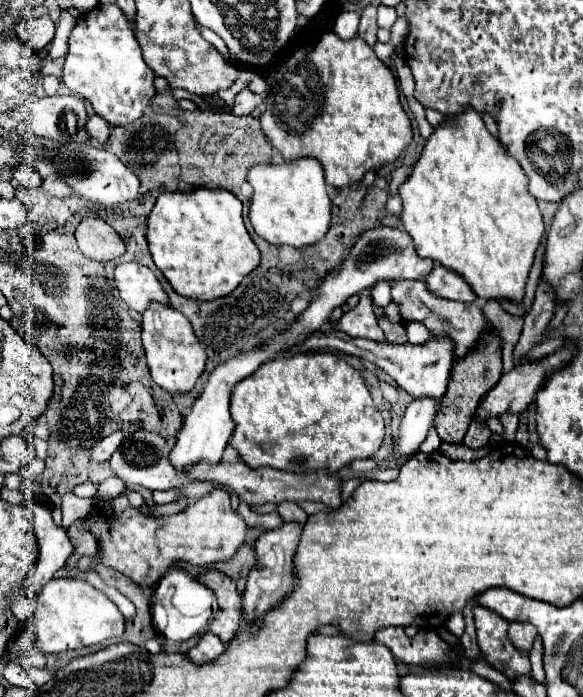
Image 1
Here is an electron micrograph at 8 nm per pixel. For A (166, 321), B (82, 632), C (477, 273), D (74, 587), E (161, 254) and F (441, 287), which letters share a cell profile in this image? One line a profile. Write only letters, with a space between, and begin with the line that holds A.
A
B D
C
E
F

